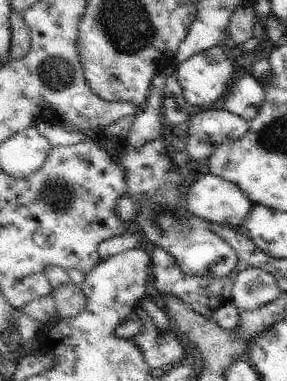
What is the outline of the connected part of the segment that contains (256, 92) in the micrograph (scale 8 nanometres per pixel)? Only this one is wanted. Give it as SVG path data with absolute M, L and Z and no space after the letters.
M243 73L225 95L224 109L254 122L267 101L267 88L251 73Z

